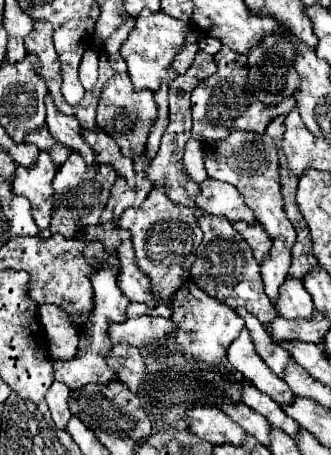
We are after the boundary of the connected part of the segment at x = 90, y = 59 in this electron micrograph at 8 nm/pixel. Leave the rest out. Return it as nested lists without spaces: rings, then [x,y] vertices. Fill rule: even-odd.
[[[85,50],[81,66],[79,66],[79,80],[85,90],[91,90],[97,82],[97,52]]]

